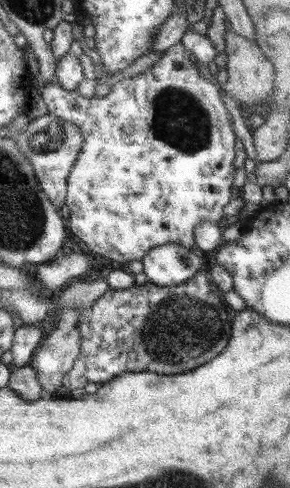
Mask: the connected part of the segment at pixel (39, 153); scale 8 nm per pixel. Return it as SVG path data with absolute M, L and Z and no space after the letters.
M40 116L32 123L32 127L17 139L20 149L24 151L24 155L32 160L36 166L39 180L47 194L58 207L64 207L67 204L69 194L69 177L72 170L77 166L78 159L84 144L87 142L85 133L79 125L60 120L58 117L48 126L48 117Z

